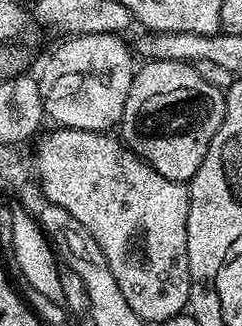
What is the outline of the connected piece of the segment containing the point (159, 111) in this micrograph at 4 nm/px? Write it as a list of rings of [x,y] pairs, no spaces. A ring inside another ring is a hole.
[[[155,59],[144,65],[146,67],[136,68],[133,84],[127,93],[119,124],[119,138],[134,155],[138,155],[148,167],[155,169],[155,173],[176,183],[188,184],[199,165],[203,165],[203,157],[207,157],[211,137],[215,137],[225,116],[222,88],[207,85],[207,81],[203,81],[203,77],[199,77],[199,73],[195,73],[193,66],[188,63]]]

